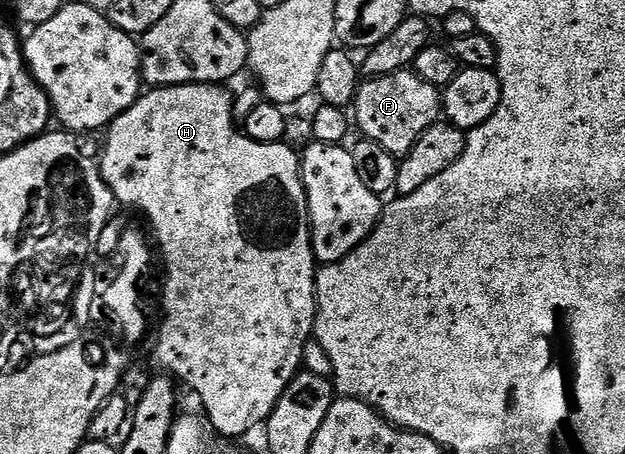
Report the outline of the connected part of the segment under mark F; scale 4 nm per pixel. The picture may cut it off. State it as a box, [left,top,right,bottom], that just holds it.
[354,68,442,159]

